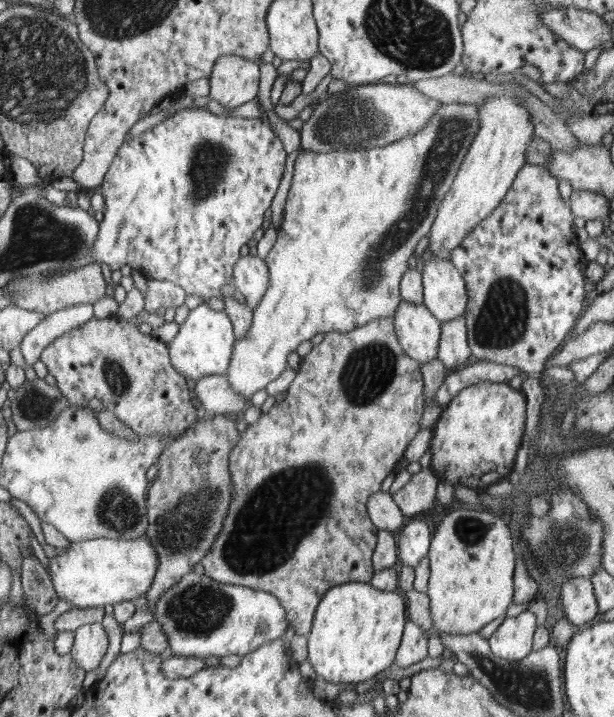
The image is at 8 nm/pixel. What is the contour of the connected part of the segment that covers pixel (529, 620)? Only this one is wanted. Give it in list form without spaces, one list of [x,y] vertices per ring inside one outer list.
[[[530,611],[504,619],[489,638],[493,654],[512,664],[528,658],[534,644],[534,628],[536,618]]]

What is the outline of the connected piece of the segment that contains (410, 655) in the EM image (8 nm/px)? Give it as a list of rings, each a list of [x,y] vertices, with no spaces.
[[[410,621],[406,625],[405,636],[402,637],[402,646],[398,649],[394,664],[398,668],[408,668],[428,657],[429,637],[422,632],[416,622]]]

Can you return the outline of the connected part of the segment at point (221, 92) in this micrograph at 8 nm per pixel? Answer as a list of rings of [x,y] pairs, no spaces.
[[[222,57],[210,76],[209,96],[226,110],[234,110],[250,102],[258,94],[258,64],[241,57]]]

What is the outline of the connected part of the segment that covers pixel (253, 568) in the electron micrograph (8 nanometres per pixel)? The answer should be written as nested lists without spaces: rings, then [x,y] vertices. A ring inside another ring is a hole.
[[[392,317],[371,321],[369,325],[348,332],[325,333],[322,342],[314,345],[310,353],[301,359],[299,370],[287,390],[286,398],[280,403],[275,403],[266,414],[262,413],[256,423],[248,425],[242,432],[241,440],[233,449],[232,456],[229,457],[229,470],[232,472],[233,479],[233,501],[230,502],[224,529],[201,562],[204,566],[204,574],[218,583],[252,587],[254,590],[276,595],[286,609],[290,626],[294,628],[295,634],[308,636],[308,633],[312,632],[317,606],[321,604],[321,599],[330,589],[348,582],[368,583],[372,578],[372,550],[377,546],[378,528],[368,518],[368,496],[373,496],[380,491],[382,480],[396,468],[396,464],[404,456],[404,450],[409,448],[413,438],[422,429],[420,420],[424,410],[425,380],[421,374],[421,363],[410,358],[405,348],[401,346],[400,340],[396,340]]]

